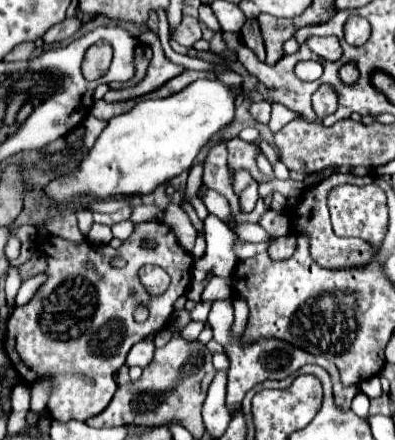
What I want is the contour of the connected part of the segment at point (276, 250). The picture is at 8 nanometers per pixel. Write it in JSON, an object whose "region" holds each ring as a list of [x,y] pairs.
{"region":[[[294,233],[276,238],[275,244],[271,244],[271,248],[269,248],[269,256],[273,260],[285,260],[285,258],[293,256],[293,252],[296,250],[296,242],[297,236]]]}

